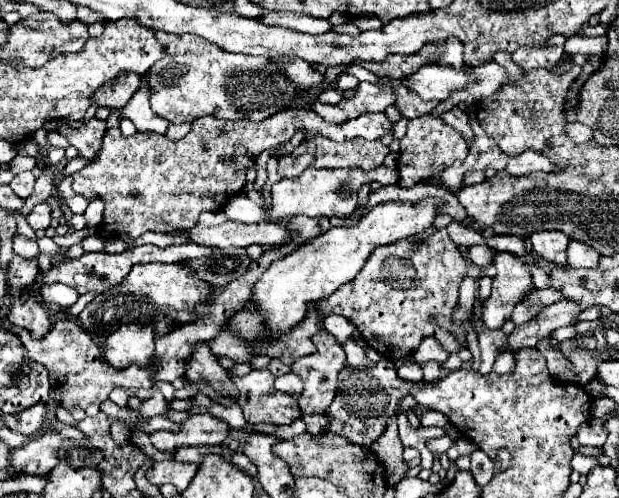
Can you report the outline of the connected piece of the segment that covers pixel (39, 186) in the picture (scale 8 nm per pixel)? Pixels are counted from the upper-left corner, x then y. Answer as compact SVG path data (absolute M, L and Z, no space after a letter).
M45 163L45 165L41 167L41 175L39 175L37 181L35 181L35 191L33 191L33 195L31 195L29 199L25 199L25 205L23 205L23 209L21 209L21 215L27 215L37 203L47 201L47 197L51 197L55 191L57 191L57 187L55 187L53 181L51 181L51 165Z

